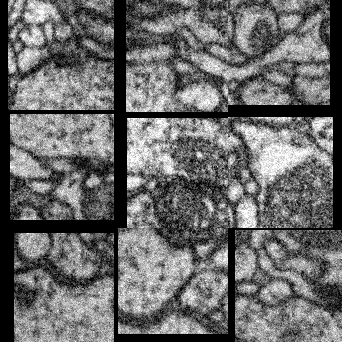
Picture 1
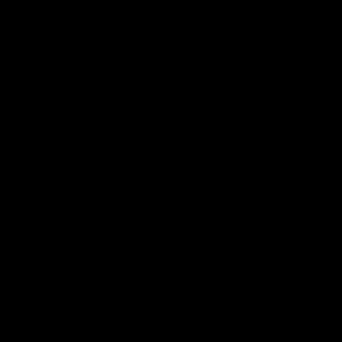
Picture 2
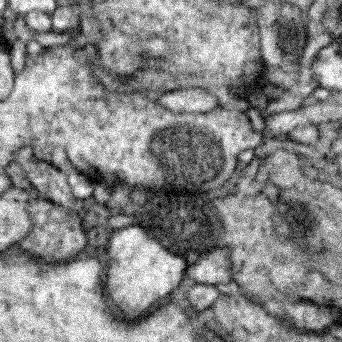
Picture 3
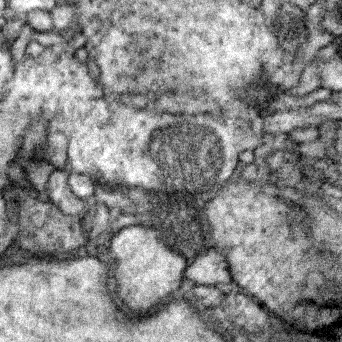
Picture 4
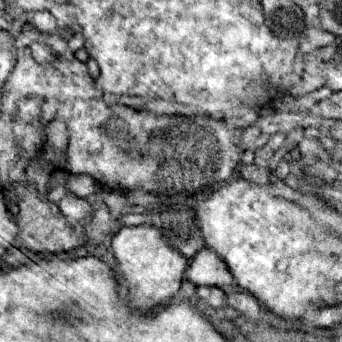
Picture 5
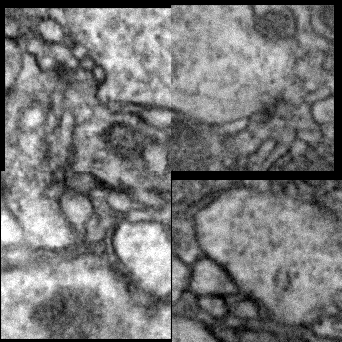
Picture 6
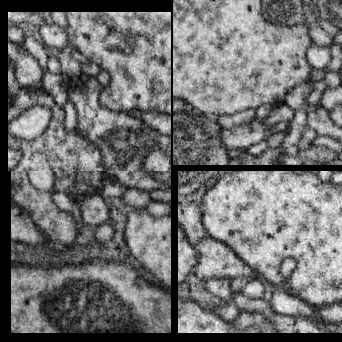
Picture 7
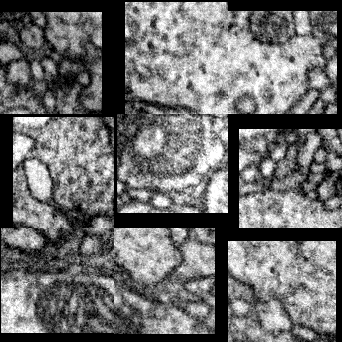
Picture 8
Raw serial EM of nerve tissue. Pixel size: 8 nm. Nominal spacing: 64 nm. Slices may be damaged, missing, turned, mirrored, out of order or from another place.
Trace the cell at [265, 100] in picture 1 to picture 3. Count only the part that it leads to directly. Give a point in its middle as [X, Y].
[309, 134]

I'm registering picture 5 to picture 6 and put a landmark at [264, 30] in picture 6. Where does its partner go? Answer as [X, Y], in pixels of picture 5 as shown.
[272, 25]

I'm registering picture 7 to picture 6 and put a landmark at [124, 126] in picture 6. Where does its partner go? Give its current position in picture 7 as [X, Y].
[127, 130]

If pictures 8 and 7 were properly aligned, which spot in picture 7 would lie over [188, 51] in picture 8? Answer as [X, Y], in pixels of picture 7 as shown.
[179, 43]

